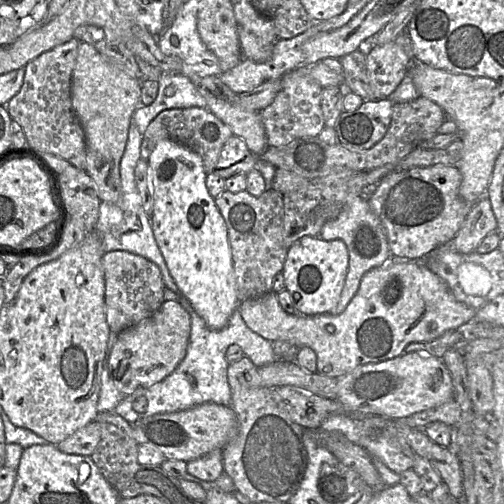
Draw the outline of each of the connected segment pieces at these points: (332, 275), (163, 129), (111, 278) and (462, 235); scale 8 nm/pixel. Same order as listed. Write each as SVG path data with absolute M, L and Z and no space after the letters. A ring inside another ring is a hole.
M304 236L288 249L282 274L285 289L290 292L298 314L316 315L332 313L345 284L349 266L346 244L340 240L326 241L319 236Z
M188 107L163 110L150 123L141 143L141 158L148 160L156 144L163 139L177 142L196 152L202 159L207 174L214 172L222 147L233 136L232 130L211 111L205 108Z
M114 250L103 255L107 324L113 333L130 328L151 317L164 303L164 285L159 267L143 256Z
M484 196L472 206L453 239L453 244L459 253L469 254L478 248L488 234L495 231L497 231L497 221L489 198Z

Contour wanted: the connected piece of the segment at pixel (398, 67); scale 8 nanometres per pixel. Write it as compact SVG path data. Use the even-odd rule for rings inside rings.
M395 41L372 48L366 54L365 65L369 83L373 90L373 100L389 98L403 78L408 74L413 60L413 49L412 56L409 56Z

